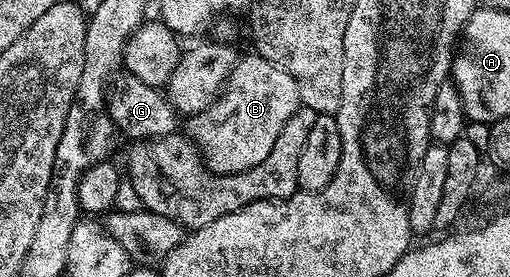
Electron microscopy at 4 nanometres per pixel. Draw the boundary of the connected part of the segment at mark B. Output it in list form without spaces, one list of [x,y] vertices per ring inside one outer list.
[[[258,53],[250,54],[244,59],[242,56],[236,62],[227,84],[219,93],[219,98],[213,100],[201,113],[186,120],[187,138],[199,148],[207,170],[215,172],[216,175],[238,175],[241,171],[253,169],[253,165],[261,165],[261,161],[269,157],[269,149],[273,149],[273,141],[277,141],[281,129],[285,129],[285,121],[289,121],[289,117],[293,117],[293,113],[301,106],[299,90],[293,77],[289,77],[285,69],[262,59]]]

